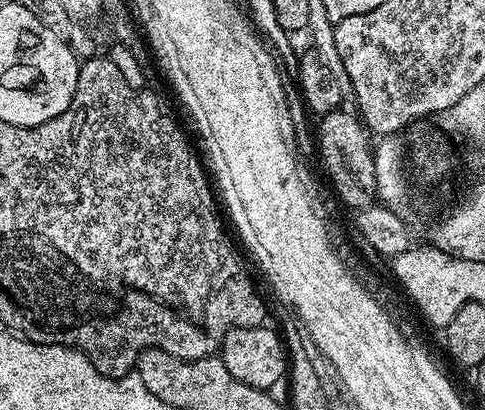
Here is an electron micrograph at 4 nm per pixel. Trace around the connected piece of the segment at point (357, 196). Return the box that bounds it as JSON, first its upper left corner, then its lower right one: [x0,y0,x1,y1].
[319,108,377,208]

